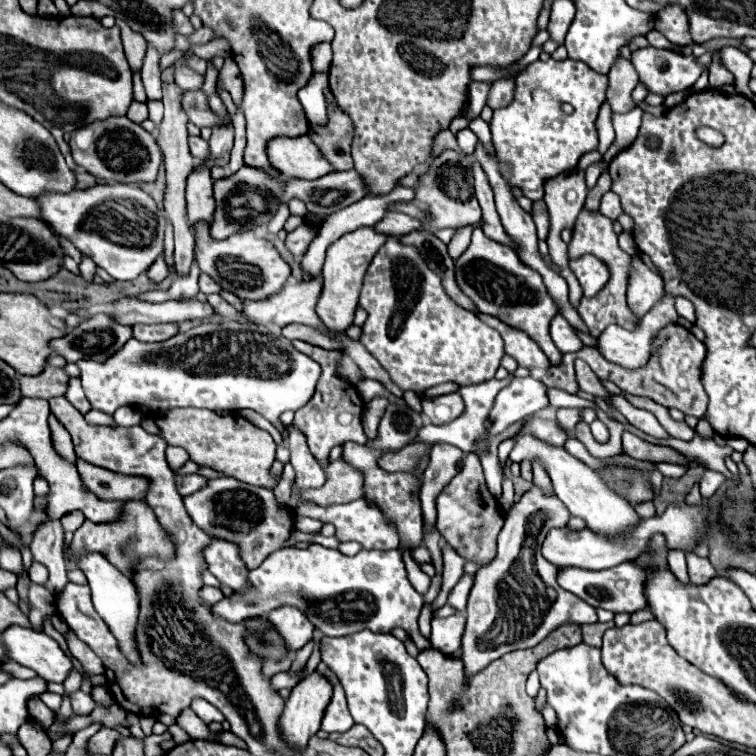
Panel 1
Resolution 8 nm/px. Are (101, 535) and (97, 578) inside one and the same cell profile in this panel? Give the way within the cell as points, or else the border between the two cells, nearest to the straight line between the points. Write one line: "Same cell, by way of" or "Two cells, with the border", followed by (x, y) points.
Two cells, with the border (76, 563), (80, 556), (88, 555), (90, 552), (99, 552), (108, 562), (116, 566), (120, 572), (123, 572), (129, 579), (132, 579)

